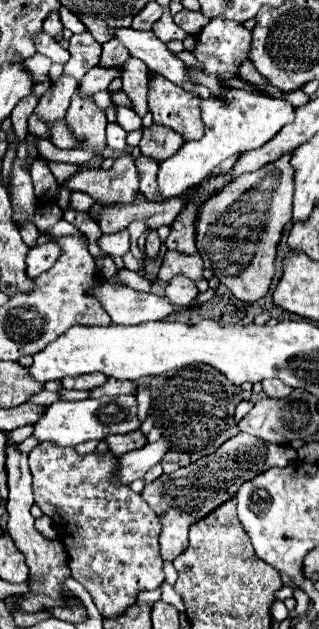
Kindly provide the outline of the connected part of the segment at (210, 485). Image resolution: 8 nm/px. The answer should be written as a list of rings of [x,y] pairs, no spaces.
[[[239,432],[237,436],[229,438],[215,454],[203,456],[197,462],[179,468],[173,474],[163,474],[155,482],[147,484],[141,496],[155,510],[163,524],[163,532],[159,538],[163,560],[173,562],[179,554],[183,554],[187,548],[189,526],[211,514],[219,504],[231,500],[241,484],[253,480],[259,472],[265,472],[267,468],[285,468],[295,460],[297,452],[289,444],[269,444],[251,434]]]

